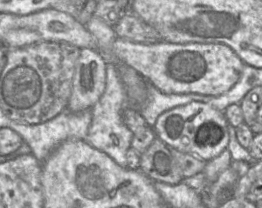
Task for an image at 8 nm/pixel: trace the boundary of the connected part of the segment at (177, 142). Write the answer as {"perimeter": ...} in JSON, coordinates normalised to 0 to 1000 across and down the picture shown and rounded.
{"perimeter":[[[737,486],[618,543],[599,567],[580,620],[595,654],[645,707],[794,774],[836,750],[859,716],[870,716],[870,601],[874,587],[855,538],[786,495]]]}

